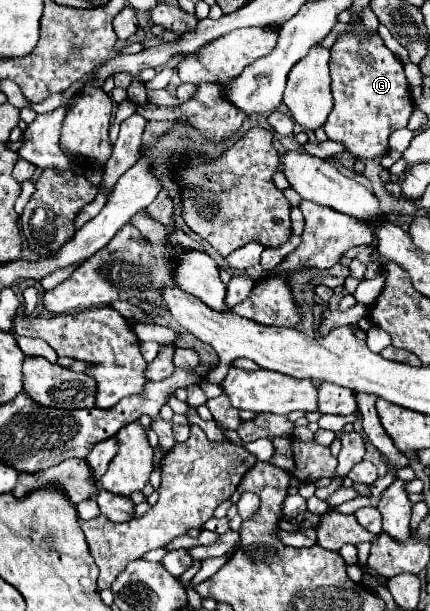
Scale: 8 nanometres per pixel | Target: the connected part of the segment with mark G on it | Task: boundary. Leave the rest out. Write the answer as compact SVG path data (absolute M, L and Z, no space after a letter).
M354 22L352 30L340 34L332 46L330 76L334 84L334 110L324 124L328 140L342 142L356 158L384 156L388 136L404 128L414 110L402 62L384 46L378 32L370 32L360 22Z

